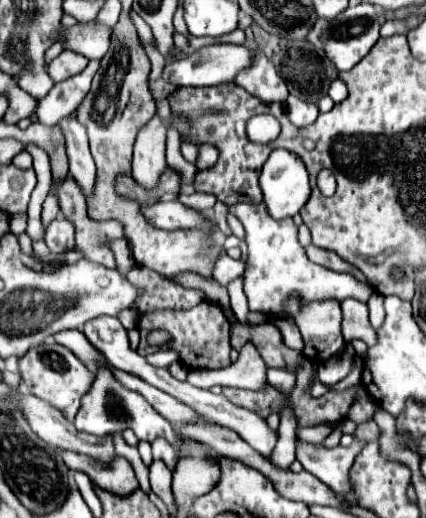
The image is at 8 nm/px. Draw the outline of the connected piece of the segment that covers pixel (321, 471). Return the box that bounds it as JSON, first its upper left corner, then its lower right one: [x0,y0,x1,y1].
[296,437,366,493]

